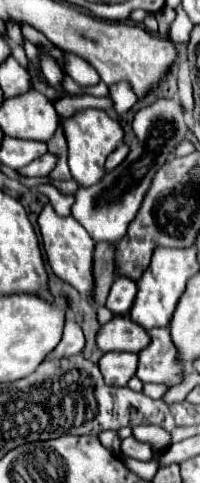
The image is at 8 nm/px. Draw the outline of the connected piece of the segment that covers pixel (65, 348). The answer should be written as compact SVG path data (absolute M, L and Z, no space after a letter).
M67 319L65 321L65 331L63 331L63 339L59 341L59 345L51 351L51 355L49 357L69 357L69 355L77 355L77 353L81 353L81 349L83 349L83 345L85 345L85 337L83 337L83 331L81 331L81 327L75 323L75 321L71 321L71 319Z

